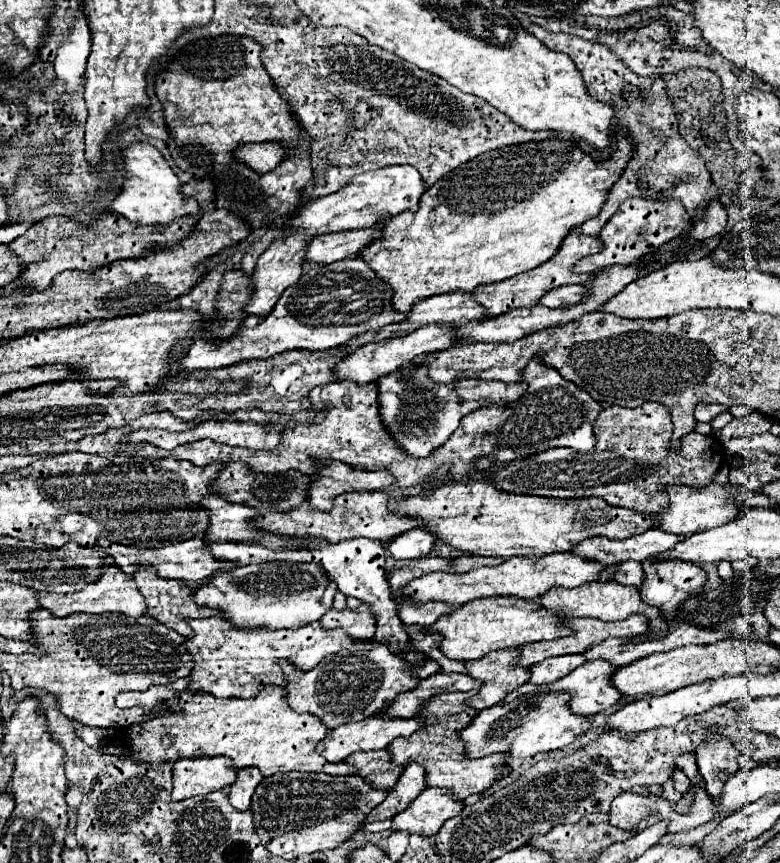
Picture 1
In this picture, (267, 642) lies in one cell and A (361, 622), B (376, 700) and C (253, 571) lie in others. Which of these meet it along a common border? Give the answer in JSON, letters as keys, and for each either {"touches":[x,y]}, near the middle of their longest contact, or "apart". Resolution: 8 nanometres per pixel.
{"A":{"touches":[343,631]},"B":{"touches":[316,664]},"C":{"touches":[264,628]}}

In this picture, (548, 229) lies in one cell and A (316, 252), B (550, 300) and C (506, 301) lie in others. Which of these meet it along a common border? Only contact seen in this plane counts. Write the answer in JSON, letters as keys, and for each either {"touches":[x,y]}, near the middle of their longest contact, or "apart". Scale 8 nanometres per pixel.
{"A":{"touches":[371,240]},"B":"apart","C":{"touches":[526,270]}}

